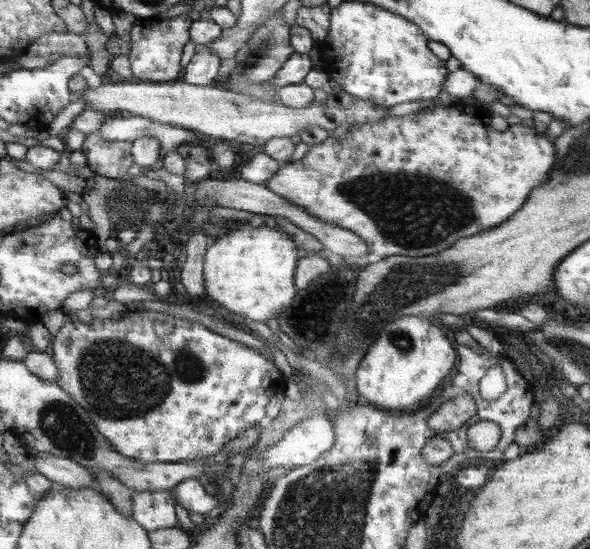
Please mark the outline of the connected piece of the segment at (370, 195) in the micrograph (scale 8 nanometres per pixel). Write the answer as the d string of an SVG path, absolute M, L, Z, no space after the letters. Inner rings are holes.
M464 103L442 107L436 106L421 108L415 113L403 116L385 116L378 122L369 122L368 124L359 124L350 129L349 133L343 139L329 137L323 144L312 145L306 158L298 162L283 163L281 169L267 183L272 192L291 200L294 204L305 208L316 218L346 228L361 236L369 245L372 253L384 257L402 255L402 256L428 256L439 253L453 246L458 239L472 236L482 230L497 227L500 222L510 218L528 198L530 190L544 184L549 177L549 172L556 162L556 149L552 146L549 138L544 138L544 134L536 134L535 130L530 130L521 124L510 125L506 130L498 131L493 129L488 122L488 110L484 106L469 107ZM368 162L386 162L390 166L370 166Z

